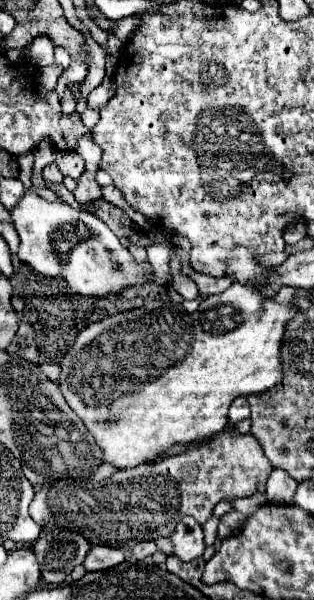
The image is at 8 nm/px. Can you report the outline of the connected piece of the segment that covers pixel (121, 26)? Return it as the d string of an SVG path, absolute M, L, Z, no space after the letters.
M128 16L128 18L122 18L122 20L117 21L114 34L116 37L122 38L122 42L128 42L136 28L141 24L141 20L137 16Z

